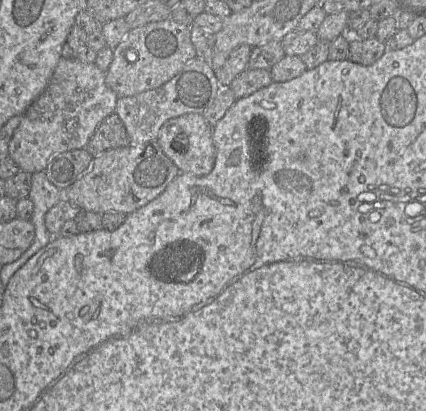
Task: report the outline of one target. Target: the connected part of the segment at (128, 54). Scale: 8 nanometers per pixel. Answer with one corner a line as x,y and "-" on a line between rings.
171,18
150,22
130,29
113,49
112,62
105,72
105,82
118,97
133,96
162,86
196,56
190,26
177,23

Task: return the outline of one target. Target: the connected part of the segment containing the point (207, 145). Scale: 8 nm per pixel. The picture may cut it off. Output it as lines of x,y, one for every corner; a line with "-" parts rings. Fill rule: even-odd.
189,113
167,120
161,126
156,141
180,173
205,176
211,172
215,163
212,130
213,127
202,114

